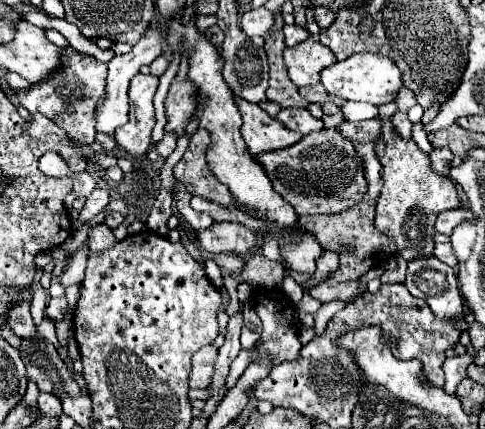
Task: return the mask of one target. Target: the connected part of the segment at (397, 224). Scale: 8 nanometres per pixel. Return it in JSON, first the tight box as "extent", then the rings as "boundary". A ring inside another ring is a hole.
{"extent":[375,102,459,262],"boundary":[[[389,102],[379,106],[379,118],[383,118],[383,138],[377,140],[375,152],[383,164],[383,190],[375,206],[375,226],[381,234],[387,234],[397,244],[397,254],[407,262],[419,258],[431,258],[435,250],[435,218],[445,210],[459,208],[457,186],[451,178],[443,178],[433,172],[429,156],[423,154],[413,140],[403,140],[393,132],[389,118],[397,112],[397,104]]]}

